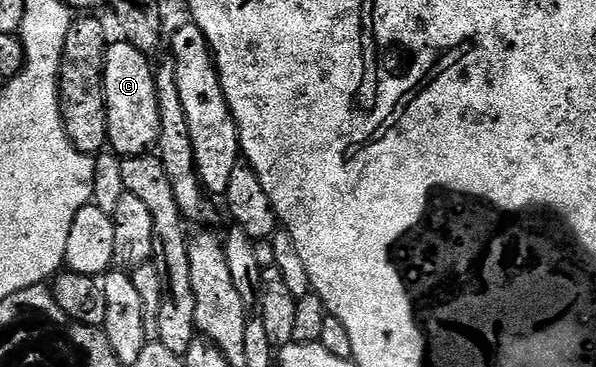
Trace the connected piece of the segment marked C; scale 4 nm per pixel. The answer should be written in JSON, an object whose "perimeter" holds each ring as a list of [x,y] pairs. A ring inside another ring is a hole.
{"perimeter":[[[113,42],[109,46],[104,66],[108,147],[121,157],[147,155],[155,152],[160,142],[160,114],[154,63],[132,43],[119,42]]]}

